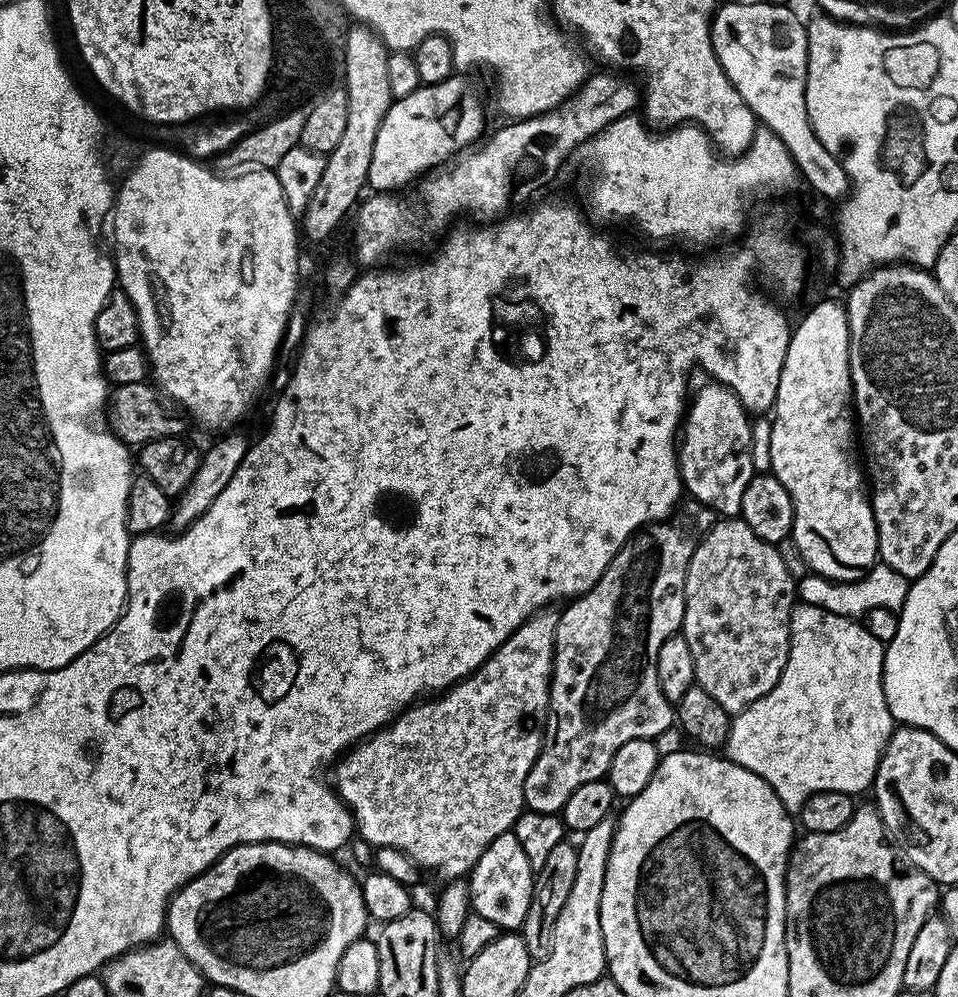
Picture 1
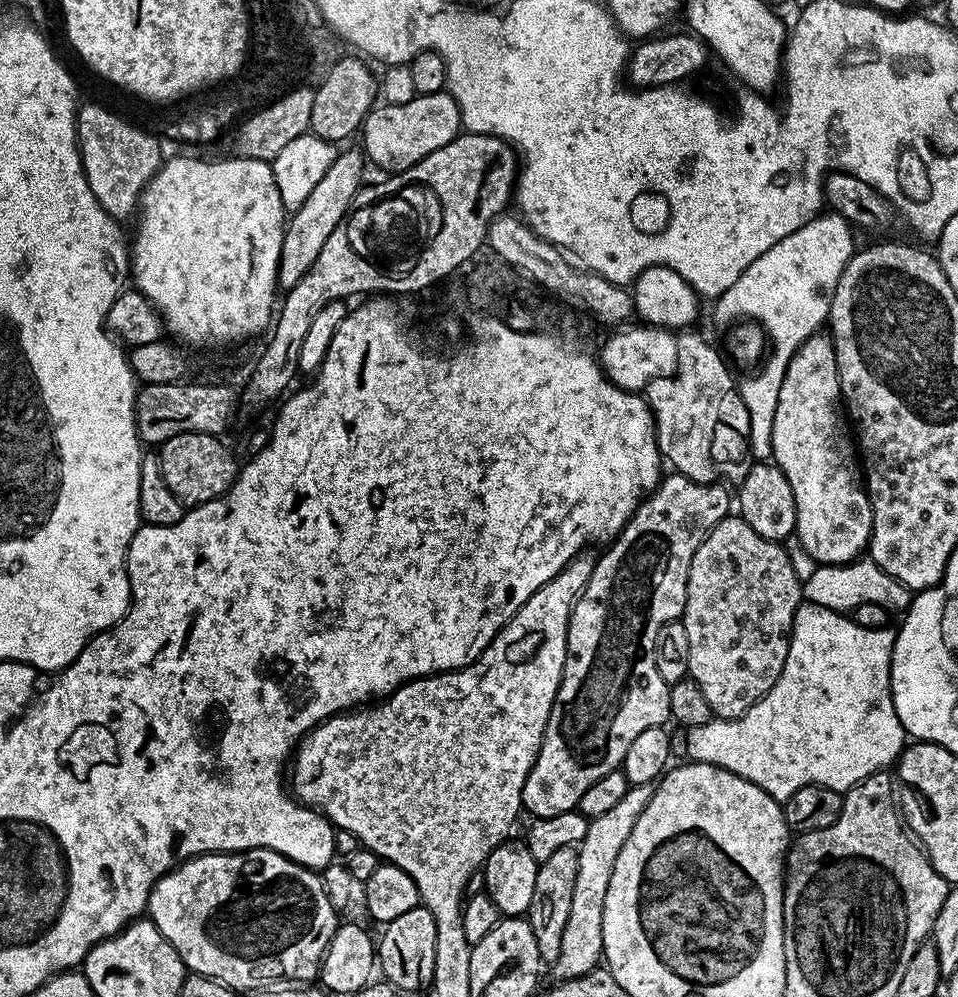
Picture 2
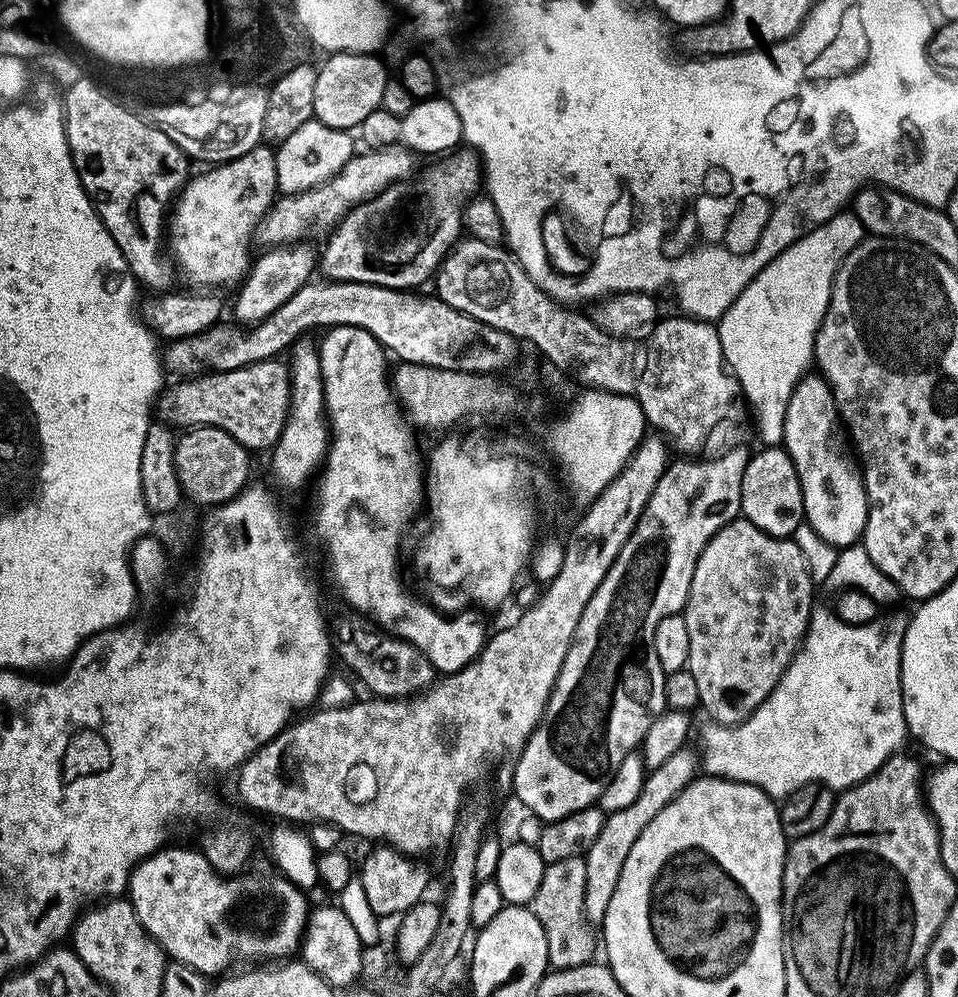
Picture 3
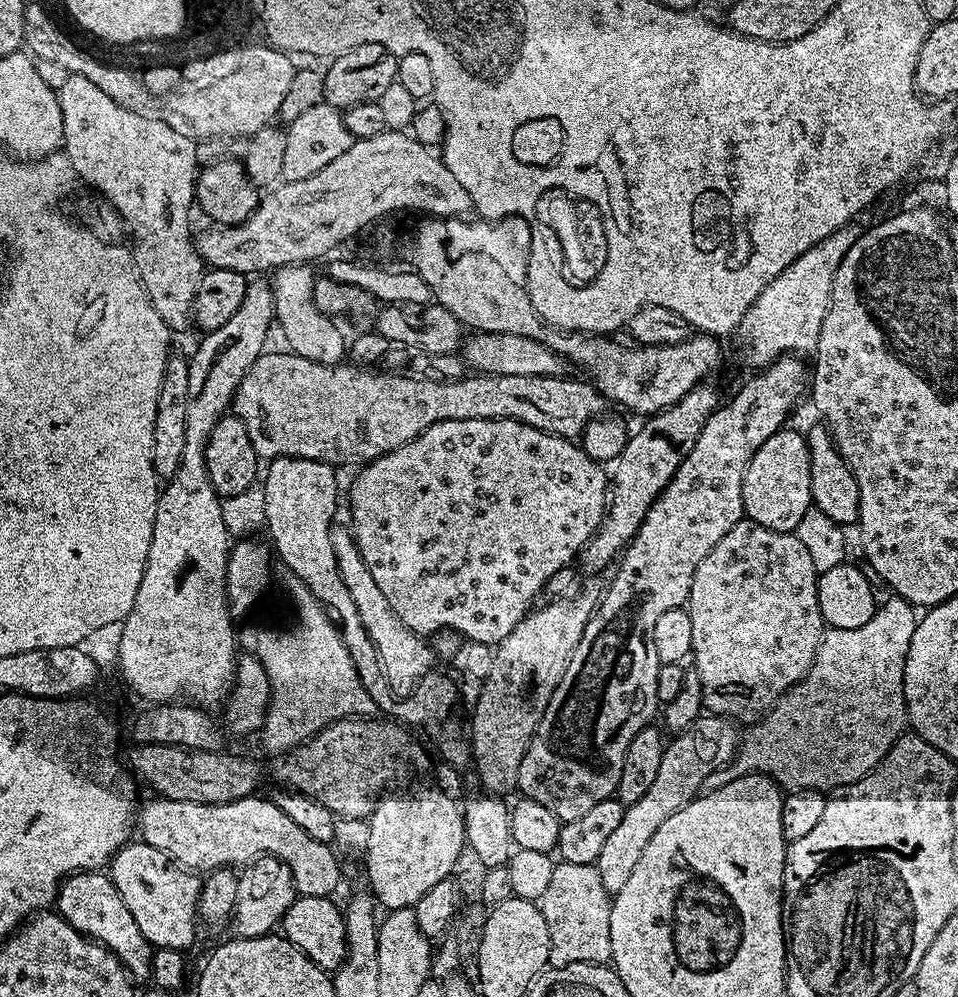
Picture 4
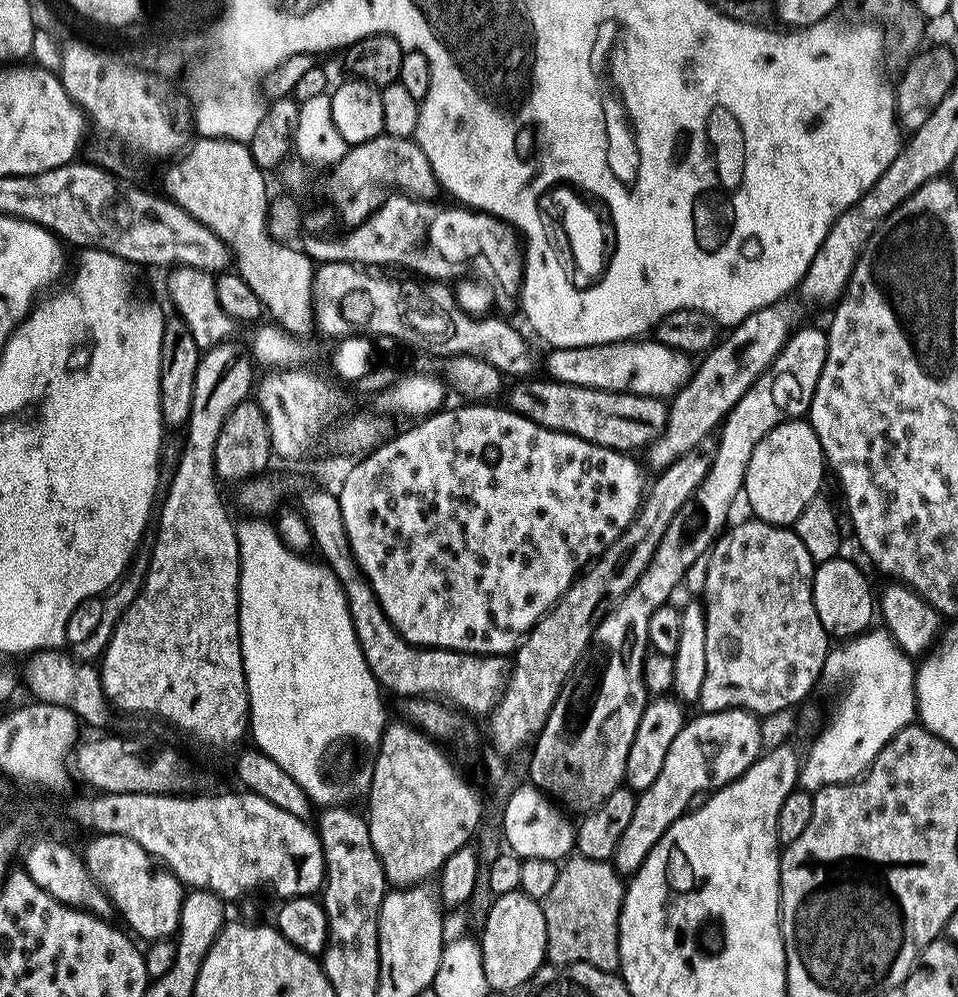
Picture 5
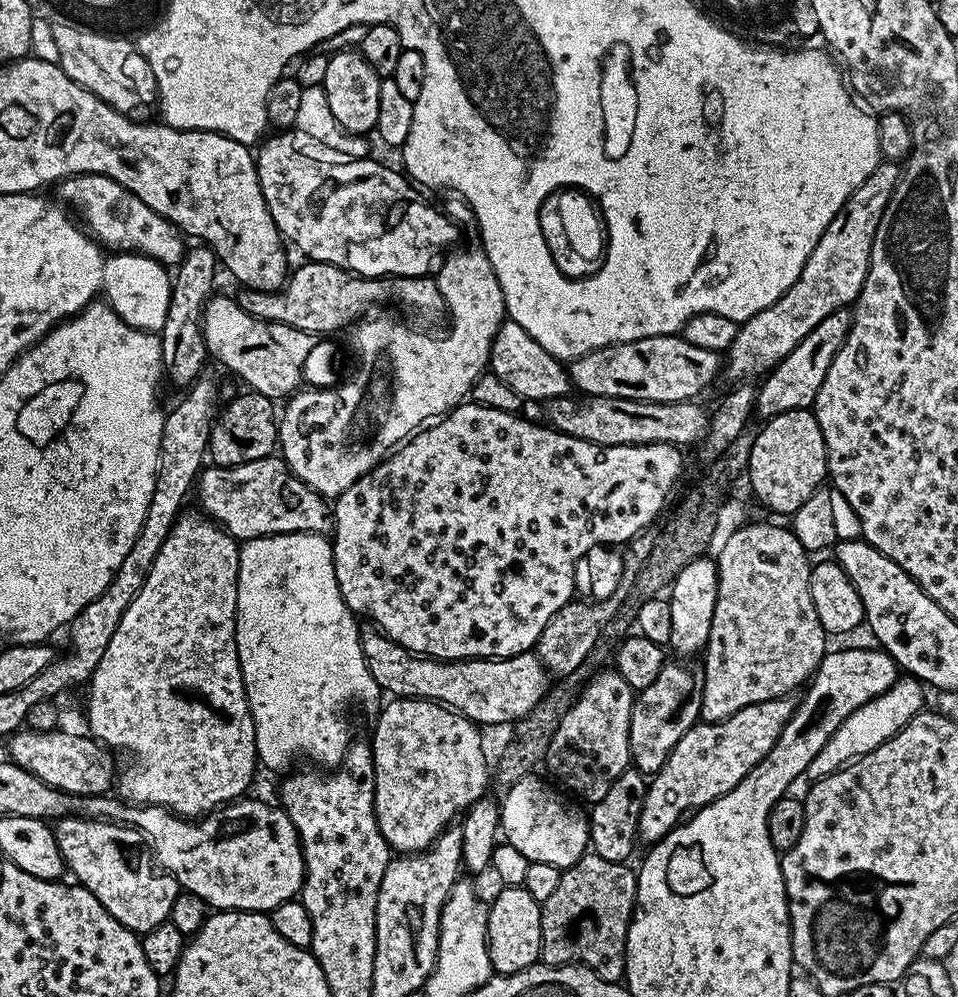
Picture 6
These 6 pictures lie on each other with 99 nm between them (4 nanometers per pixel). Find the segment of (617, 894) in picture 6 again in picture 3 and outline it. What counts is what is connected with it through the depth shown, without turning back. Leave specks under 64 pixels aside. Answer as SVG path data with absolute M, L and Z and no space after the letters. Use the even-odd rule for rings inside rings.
M583 856L562 858L562 862L545 864L542 882L538 886L538 894L534 894L531 902L532 913L542 922L542 930L546 930L546 946L548 947L548 963L553 969L577 968L589 963L598 952L598 936L593 925L588 923L584 913L586 898L586 862Z

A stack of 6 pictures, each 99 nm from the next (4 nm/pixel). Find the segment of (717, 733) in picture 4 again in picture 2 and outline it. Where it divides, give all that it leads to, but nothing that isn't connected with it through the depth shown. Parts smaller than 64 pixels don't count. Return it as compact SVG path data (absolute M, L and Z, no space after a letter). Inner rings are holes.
M633 784L622 799L606 814L588 821L586 838L582 838L576 848L578 854L578 879L574 882L574 895L570 902L570 918L566 918L566 930L562 932L562 954L550 965L550 972L556 975L557 981L573 980L585 976L587 972L597 971L604 955L602 942L602 918L605 909L606 890L609 889L610 874L634 822L646 810L652 797L653 785Z

